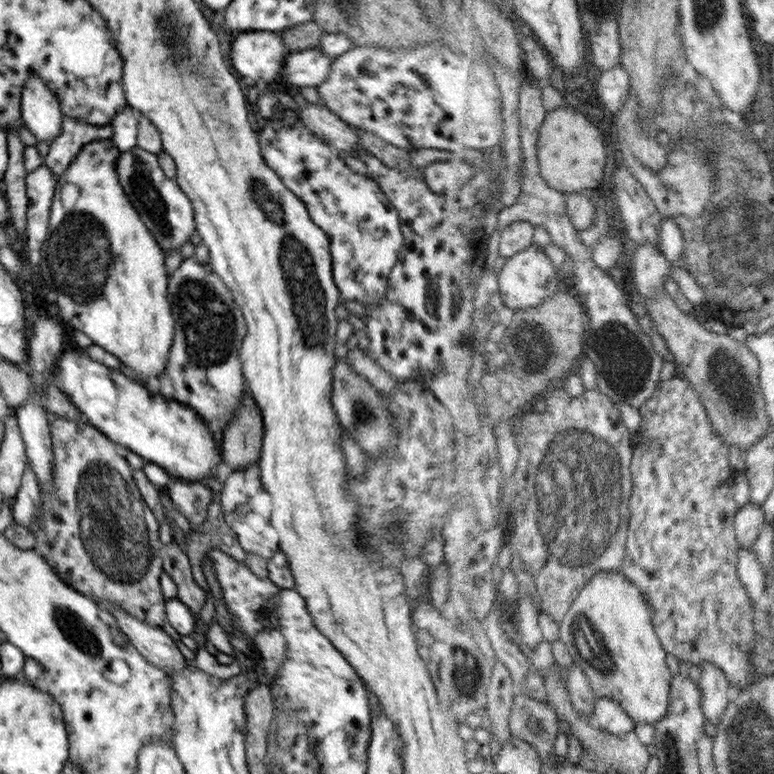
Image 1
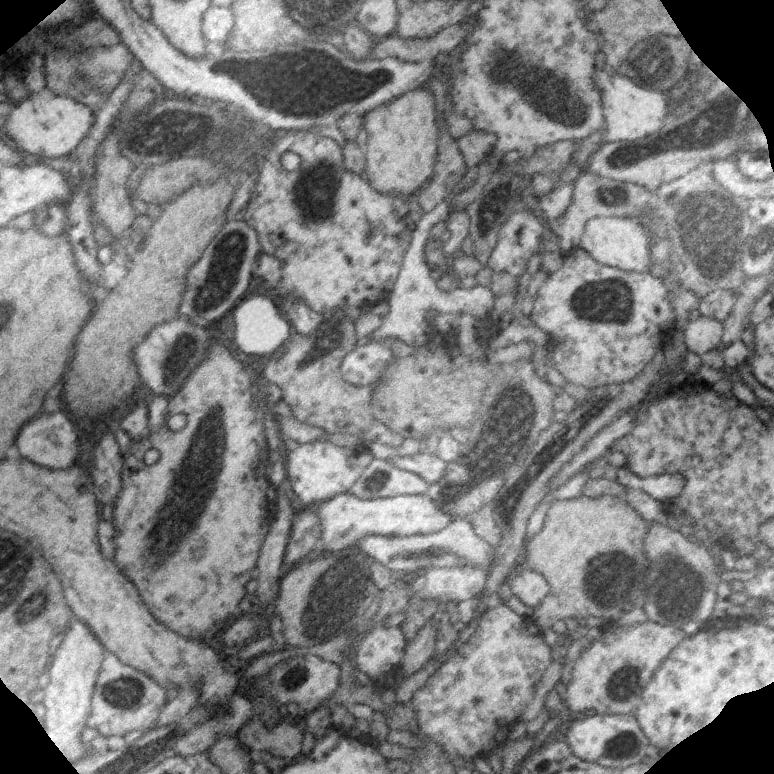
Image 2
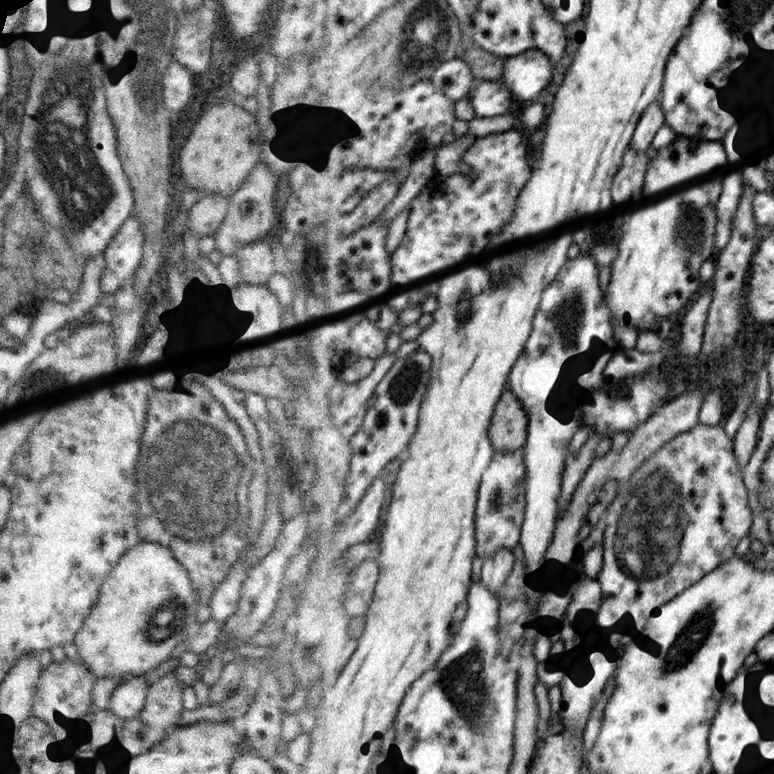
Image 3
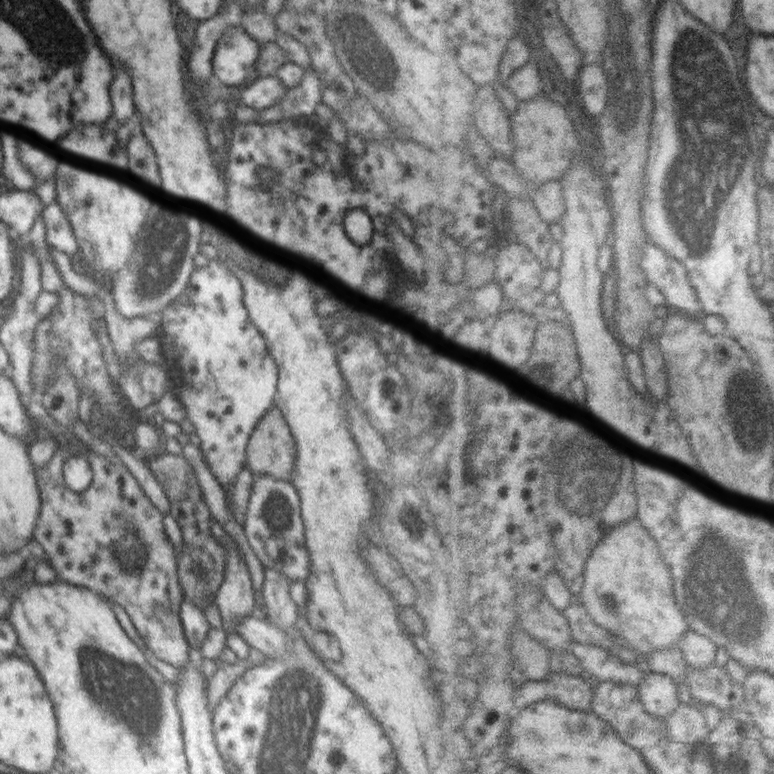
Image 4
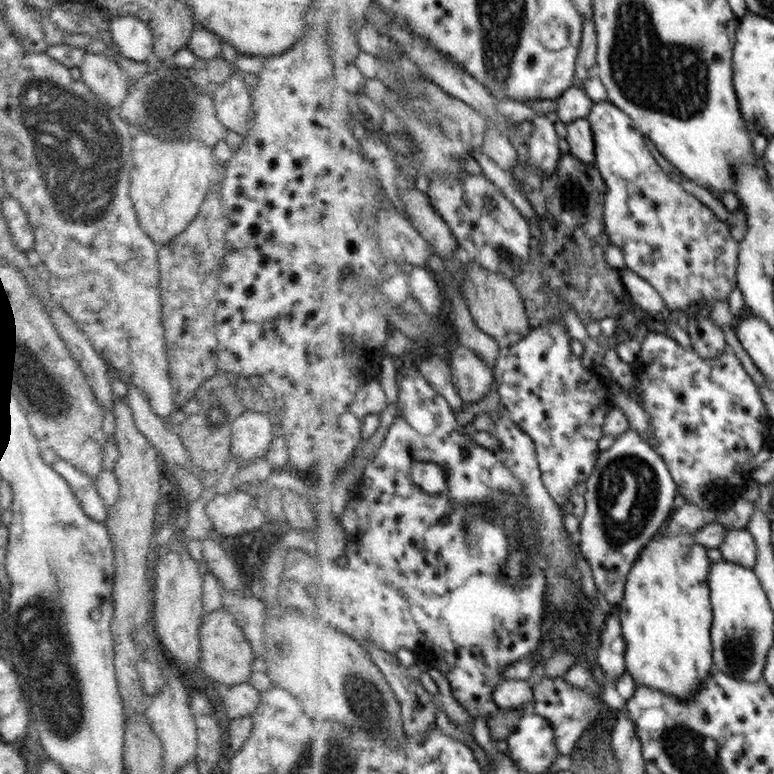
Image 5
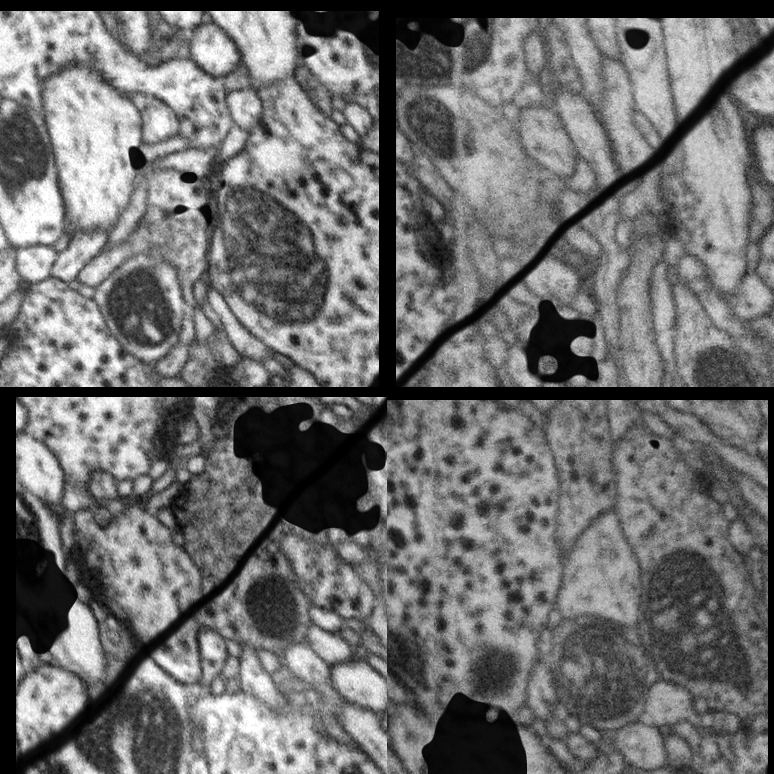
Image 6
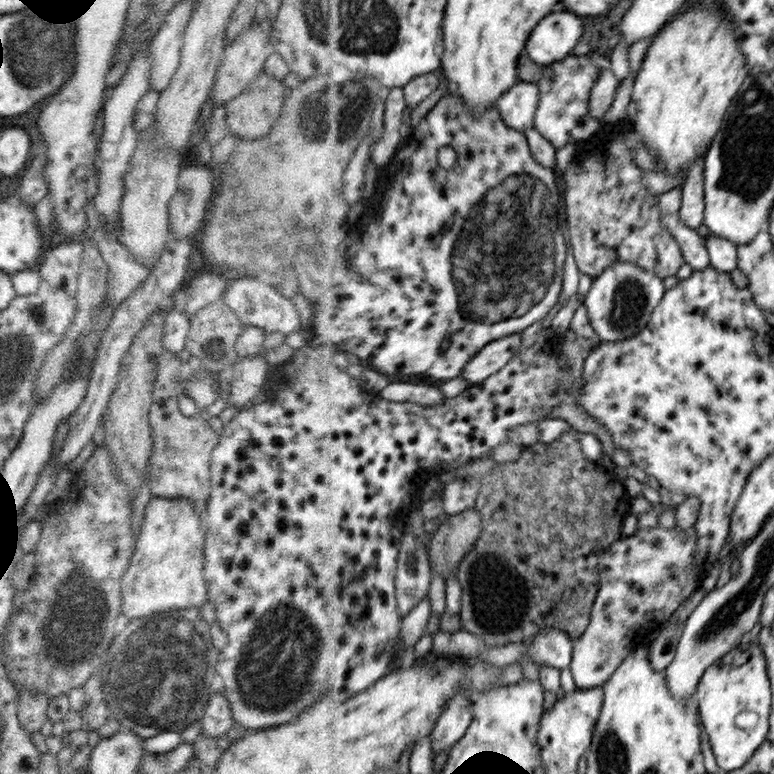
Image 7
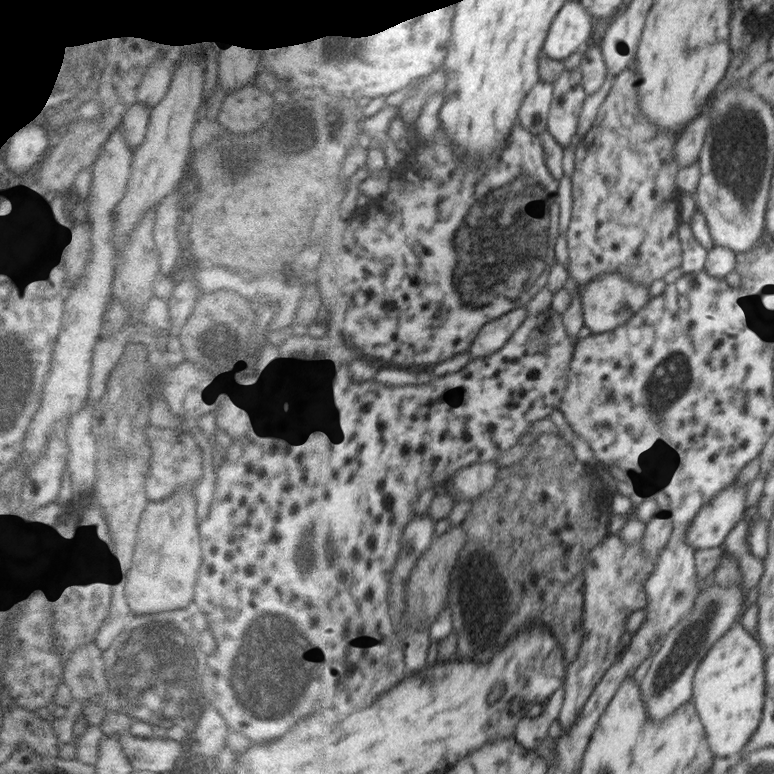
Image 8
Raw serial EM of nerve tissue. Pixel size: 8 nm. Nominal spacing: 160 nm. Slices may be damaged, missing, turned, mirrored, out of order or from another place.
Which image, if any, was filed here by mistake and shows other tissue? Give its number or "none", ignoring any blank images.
2

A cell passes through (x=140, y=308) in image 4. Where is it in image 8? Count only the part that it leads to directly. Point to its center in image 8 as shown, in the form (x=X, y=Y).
(x=605, y=304)

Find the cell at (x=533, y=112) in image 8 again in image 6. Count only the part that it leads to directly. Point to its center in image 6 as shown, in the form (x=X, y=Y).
(x=246, y=109)

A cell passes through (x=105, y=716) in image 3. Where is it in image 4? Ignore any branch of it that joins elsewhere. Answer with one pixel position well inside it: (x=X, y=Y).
(x=689, y=724)

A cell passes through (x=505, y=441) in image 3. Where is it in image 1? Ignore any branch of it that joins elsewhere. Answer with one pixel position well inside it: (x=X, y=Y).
(x=243, y=444)

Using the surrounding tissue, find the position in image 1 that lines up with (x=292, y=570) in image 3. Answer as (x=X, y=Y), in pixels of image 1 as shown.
(x=488, y=582)

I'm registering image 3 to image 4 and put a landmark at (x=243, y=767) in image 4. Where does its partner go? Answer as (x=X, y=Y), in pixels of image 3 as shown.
(x=530, y=765)

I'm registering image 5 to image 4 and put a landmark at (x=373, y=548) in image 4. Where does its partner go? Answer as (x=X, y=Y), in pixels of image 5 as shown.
(x=410, y=219)

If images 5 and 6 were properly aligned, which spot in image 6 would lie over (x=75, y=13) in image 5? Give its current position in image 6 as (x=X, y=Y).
(x=701, y=761)

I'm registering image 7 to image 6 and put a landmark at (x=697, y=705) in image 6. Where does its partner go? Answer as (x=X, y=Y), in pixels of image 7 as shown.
(x=58, y=708)

